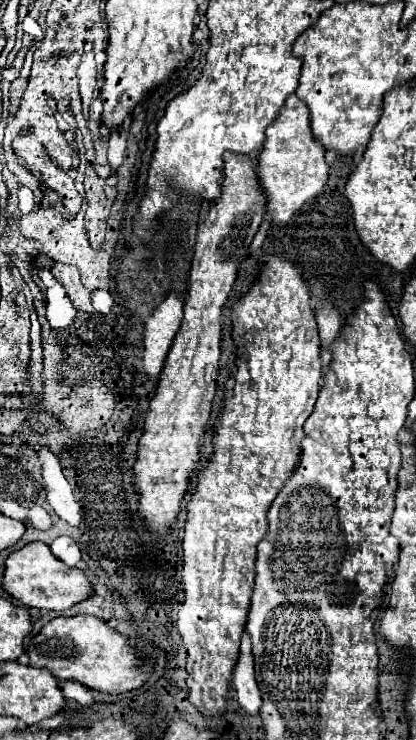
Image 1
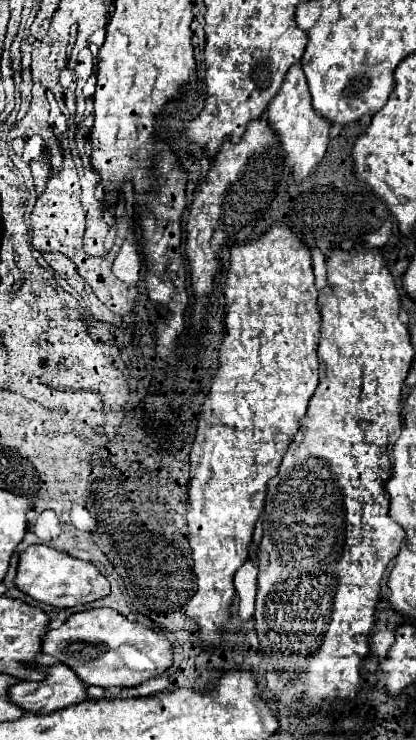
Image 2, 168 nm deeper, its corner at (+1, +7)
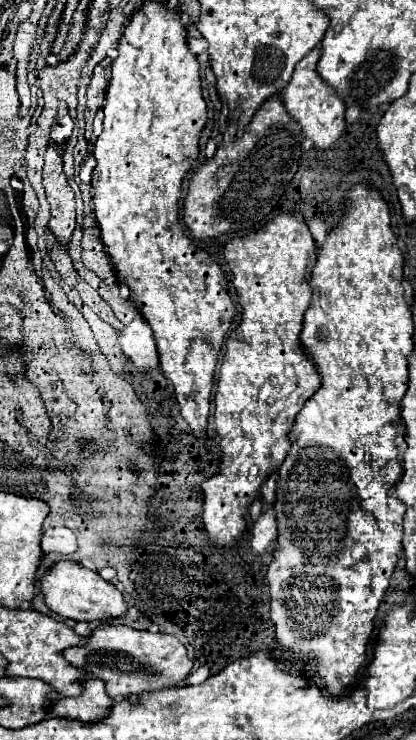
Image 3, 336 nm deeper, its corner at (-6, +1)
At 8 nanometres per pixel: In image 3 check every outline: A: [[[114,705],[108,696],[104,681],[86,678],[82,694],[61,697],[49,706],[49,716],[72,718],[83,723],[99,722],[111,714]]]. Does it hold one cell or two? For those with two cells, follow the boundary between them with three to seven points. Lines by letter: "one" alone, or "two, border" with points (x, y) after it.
A: one

